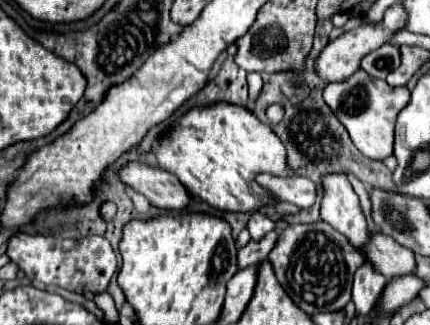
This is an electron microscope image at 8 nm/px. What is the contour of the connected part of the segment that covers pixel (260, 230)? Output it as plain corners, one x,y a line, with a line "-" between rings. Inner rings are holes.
254,211
252,215
250,215
250,221
248,221
248,231
250,231
250,235
252,235
252,239
254,241
260,241
266,233
270,233
270,231
274,231
274,221
270,221
262,211

